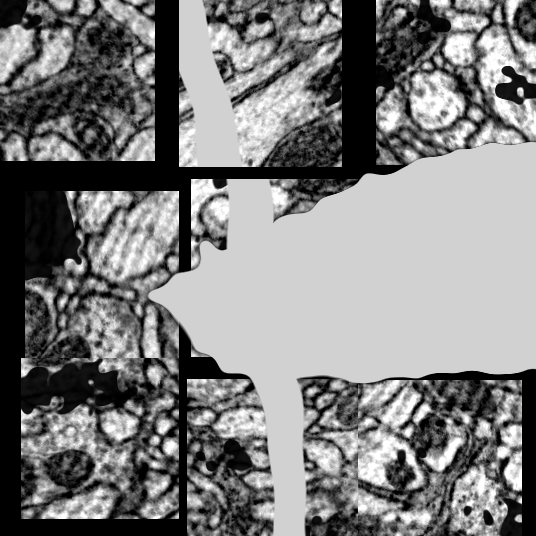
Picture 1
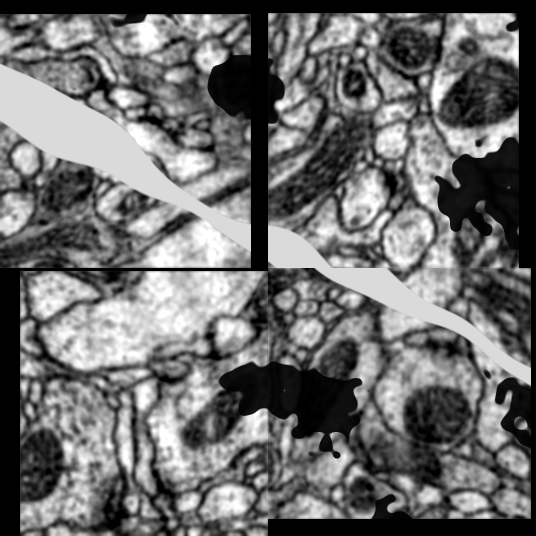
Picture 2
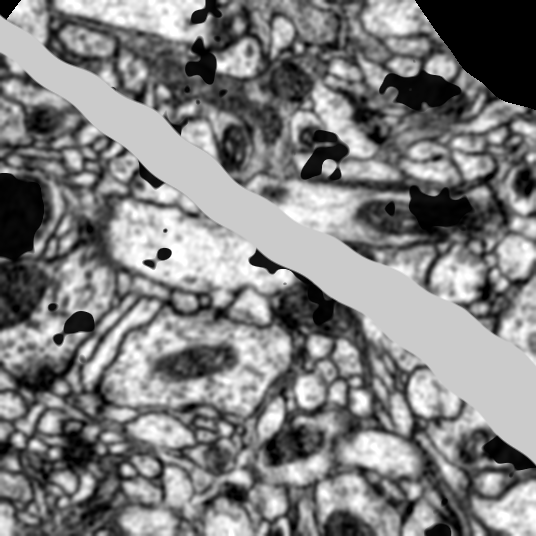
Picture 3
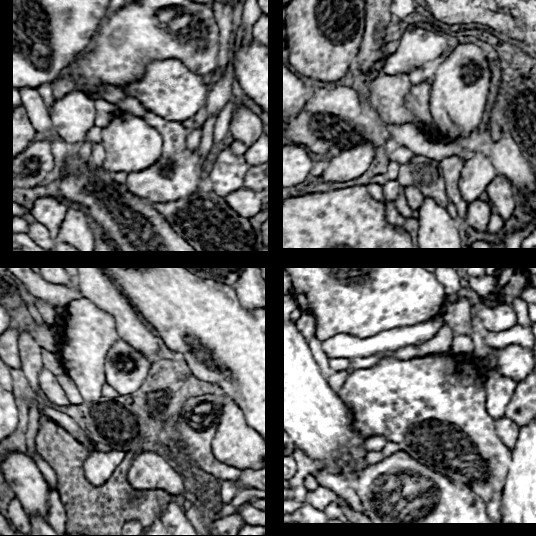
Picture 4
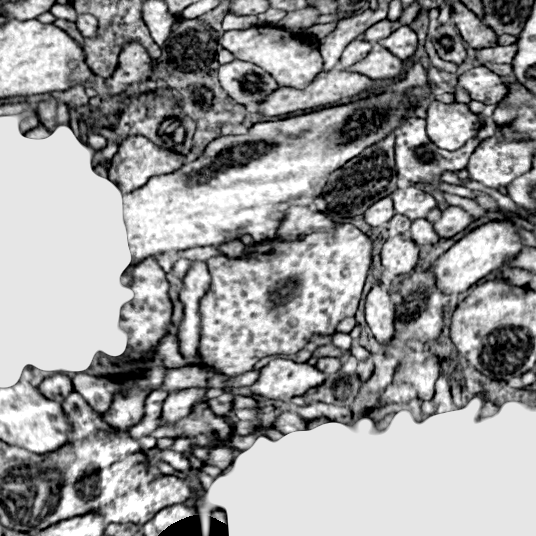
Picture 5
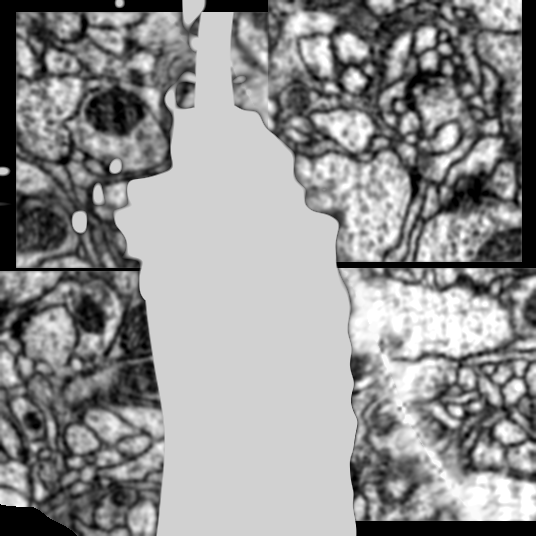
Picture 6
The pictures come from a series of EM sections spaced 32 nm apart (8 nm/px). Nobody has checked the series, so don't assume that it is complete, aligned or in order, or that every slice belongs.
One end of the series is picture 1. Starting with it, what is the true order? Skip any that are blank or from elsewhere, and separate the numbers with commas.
1, 2, 3, 4, 5, 6

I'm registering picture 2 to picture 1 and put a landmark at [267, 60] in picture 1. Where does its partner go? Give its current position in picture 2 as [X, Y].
[203, 175]

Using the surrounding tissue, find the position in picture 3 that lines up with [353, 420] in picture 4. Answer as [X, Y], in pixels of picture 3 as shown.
[93, 255]

